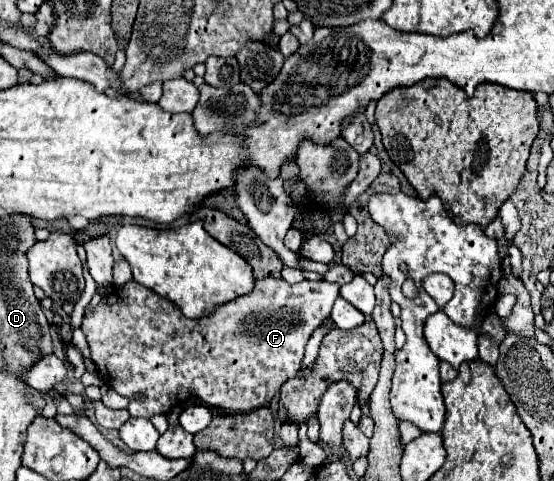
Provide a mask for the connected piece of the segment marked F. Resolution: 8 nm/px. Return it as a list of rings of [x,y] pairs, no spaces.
[[[261,279],[261,281],[257,281],[255,291],[251,291],[251,295],[243,295],[243,297],[239,297],[239,299],[227,303],[227,305],[217,307],[217,311],[213,315],[209,315],[209,317],[203,317],[203,319],[187,319],[175,305],[171,305],[171,301],[167,301],[167,299],[155,295],[153,291],[137,285],[135,281],[131,281],[123,289],[117,289],[109,297],[101,299],[101,303],[97,305],[97,309],[93,313],[89,313],[89,315],[83,317],[81,329],[87,335],[91,359],[97,365],[97,373],[105,379],[105,383],[111,389],[115,389],[119,395],[123,395],[123,397],[129,399],[129,409],[127,411],[131,413],[131,417],[145,417],[145,419],[149,419],[153,415],[167,413],[175,405],[175,401],[183,401],[187,397],[199,397],[209,407],[219,407],[219,409],[227,409],[227,411],[235,411],[235,413],[237,411],[247,413],[247,411],[253,411],[253,409],[259,409],[259,407],[267,405],[275,397],[275,393],[281,389],[281,385],[299,371],[301,361],[303,361],[303,353],[305,353],[305,345],[307,345],[311,333],[329,317],[331,307],[333,307],[333,301],[337,297],[339,297],[339,285],[329,283],[325,279],[321,279],[321,281],[301,281],[301,283],[295,283],[295,285],[283,283],[281,279]]]

